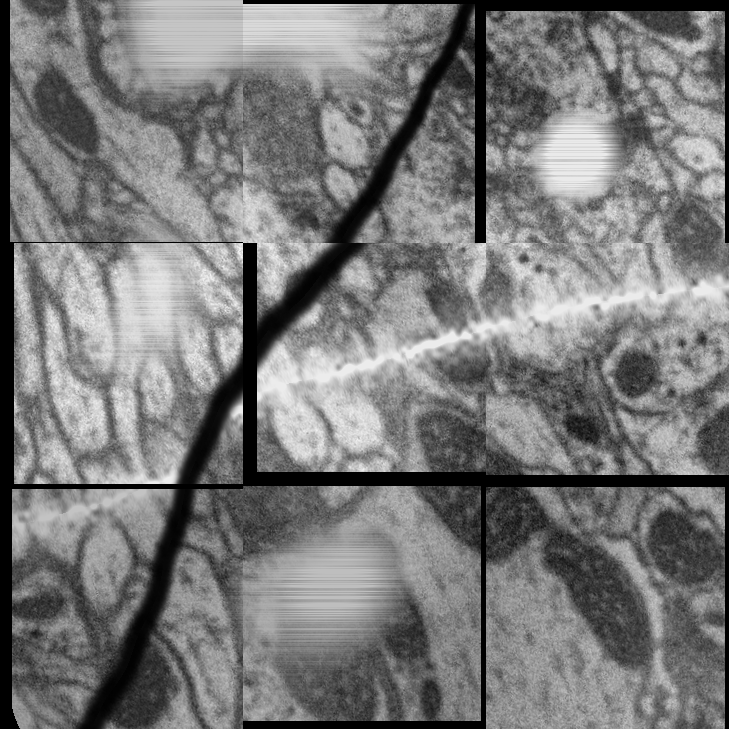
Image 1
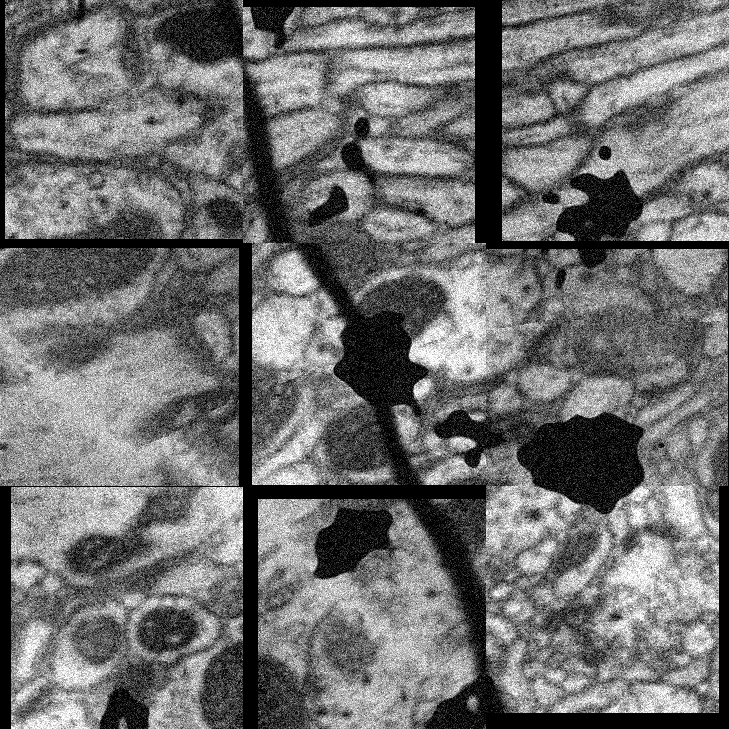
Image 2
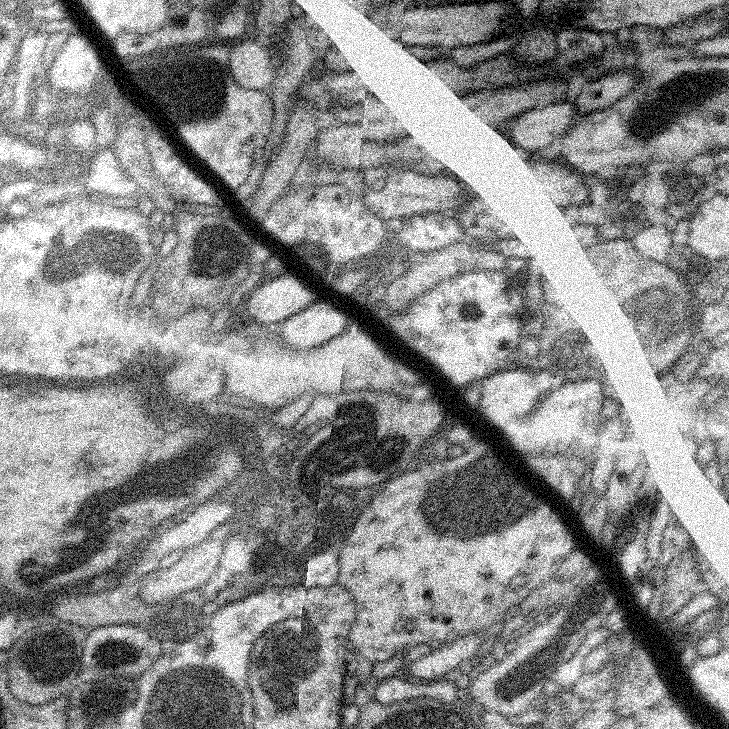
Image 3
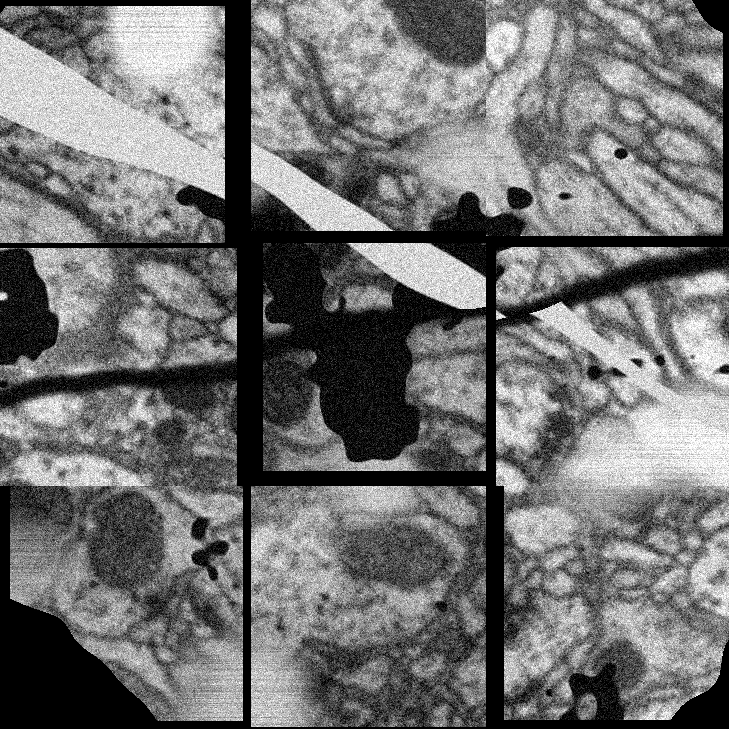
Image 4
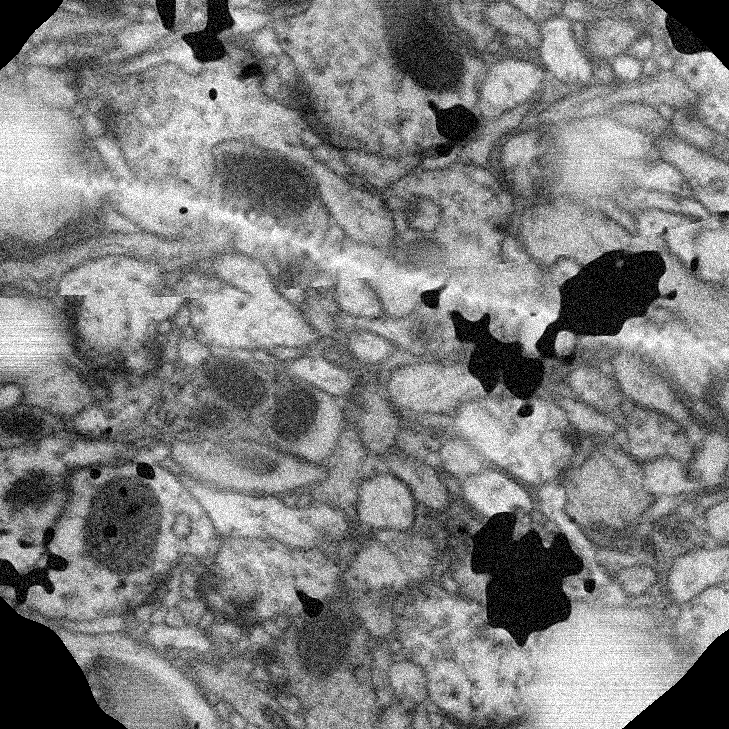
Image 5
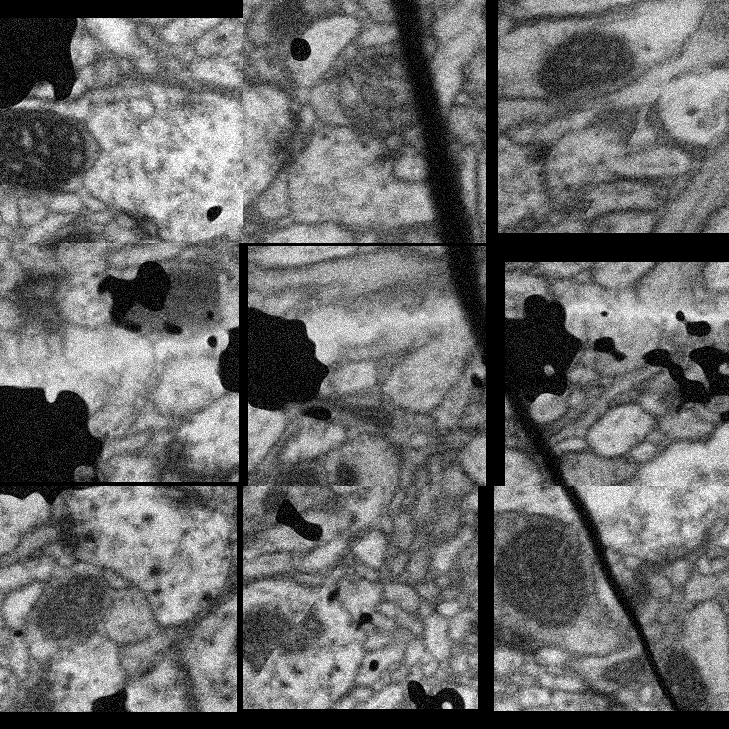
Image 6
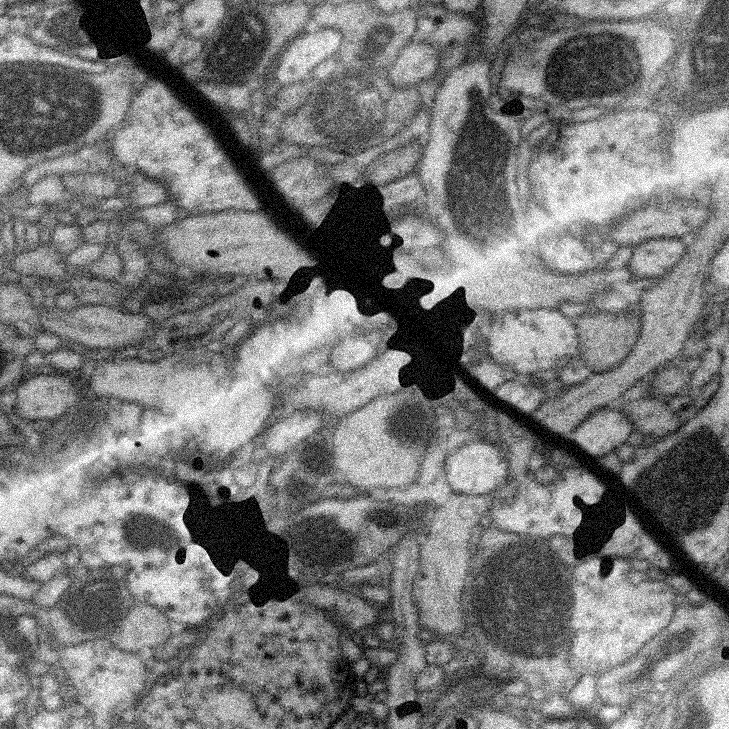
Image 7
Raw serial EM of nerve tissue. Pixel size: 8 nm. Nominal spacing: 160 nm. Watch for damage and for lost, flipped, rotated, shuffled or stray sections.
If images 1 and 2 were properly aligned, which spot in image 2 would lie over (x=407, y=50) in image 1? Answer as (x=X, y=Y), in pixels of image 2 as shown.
(x=663, y=479)

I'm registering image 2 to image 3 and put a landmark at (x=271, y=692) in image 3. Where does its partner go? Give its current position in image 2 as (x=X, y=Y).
(x=332, y=678)

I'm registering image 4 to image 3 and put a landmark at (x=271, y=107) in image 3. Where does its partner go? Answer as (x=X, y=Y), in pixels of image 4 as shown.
(x=493, y=83)

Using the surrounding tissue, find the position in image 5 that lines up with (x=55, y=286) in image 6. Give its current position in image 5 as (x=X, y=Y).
(x=179, y=104)

